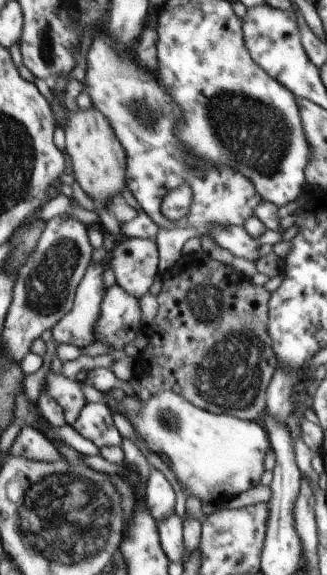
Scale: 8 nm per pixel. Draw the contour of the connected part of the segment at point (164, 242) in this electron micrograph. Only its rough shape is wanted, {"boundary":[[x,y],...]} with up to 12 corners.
{"boundary":[[192,226],[159,228],[160,273],[167,272],[183,255],[186,241],[201,237]]}

